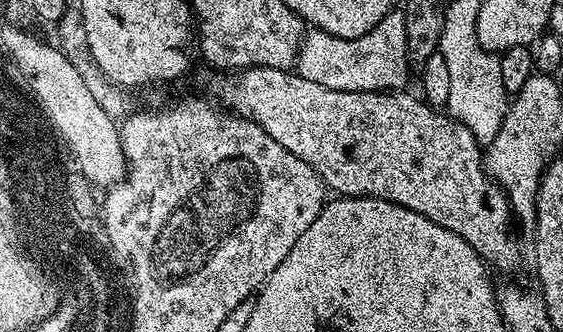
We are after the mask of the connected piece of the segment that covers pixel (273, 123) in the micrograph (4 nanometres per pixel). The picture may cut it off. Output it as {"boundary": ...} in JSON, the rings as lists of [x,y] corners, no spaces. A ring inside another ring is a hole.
{"boundary":[[[249,66],[246,70],[238,72],[215,72],[212,75],[212,78],[207,82],[208,88],[211,89],[212,95],[210,94],[210,97],[212,99],[220,98],[220,100],[215,100],[221,103],[222,109],[238,114],[240,118],[248,118],[251,122],[256,122],[265,132],[269,132],[269,136],[273,136],[273,140],[277,140],[277,144],[281,144],[281,148],[289,148],[289,152],[293,152],[293,156],[297,156],[297,160],[305,160],[305,164],[309,164],[309,168],[313,168],[313,172],[317,172],[317,176],[328,191],[336,190],[334,192],[336,195],[348,198],[384,198],[393,204],[401,204],[405,208],[433,220],[433,224],[441,224],[441,228],[449,228],[449,232],[461,236],[461,240],[465,240],[465,244],[469,244],[477,251],[479,257],[492,271],[515,270],[518,268],[519,242],[515,239],[514,232],[511,231],[511,226],[513,227],[511,206],[507,203],[507,197],[503,195],[503,190],[495,182],[488,179],[483,164],[484,151],[481,149],[481,143],[465,124],[456,122],[446,113],[428,106],[416,95],[415,99],[413,95],[406,94],[408,91],[403,88],[388,91],[341,92],[333,88],[321,88],[321,84],[313,84],[313,80],[305,80],[305,76],[292,72],[290,69],[278,70],[277,68],[265,68],[264,66]]]}

